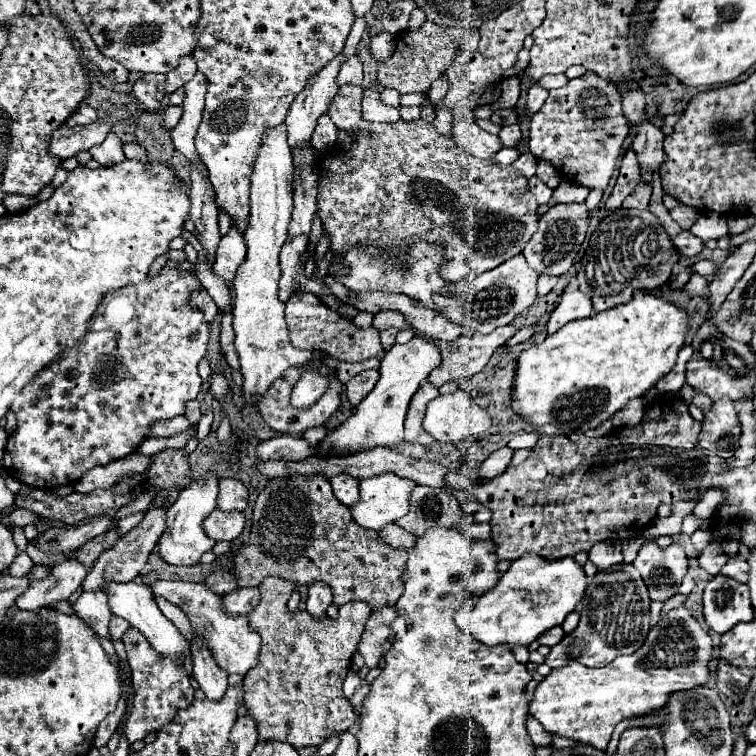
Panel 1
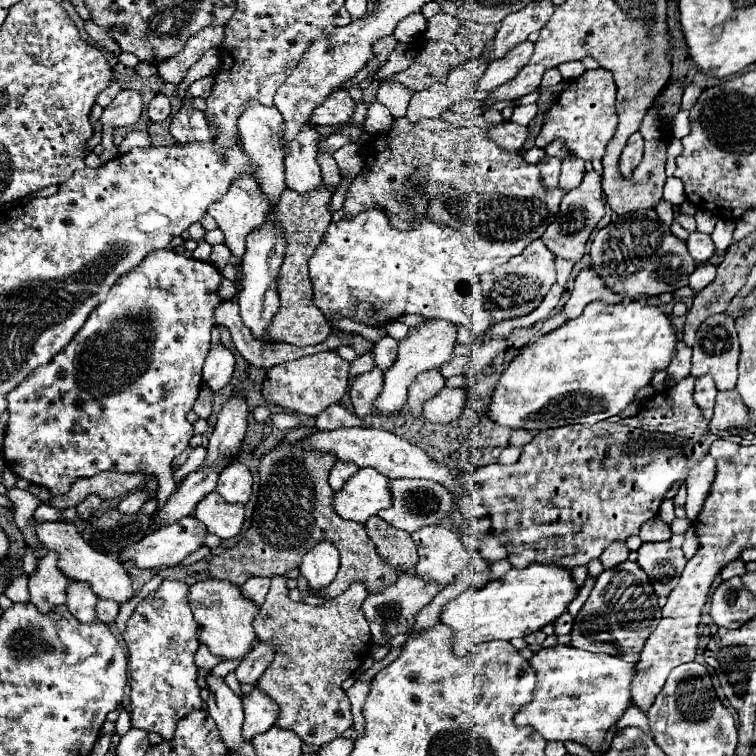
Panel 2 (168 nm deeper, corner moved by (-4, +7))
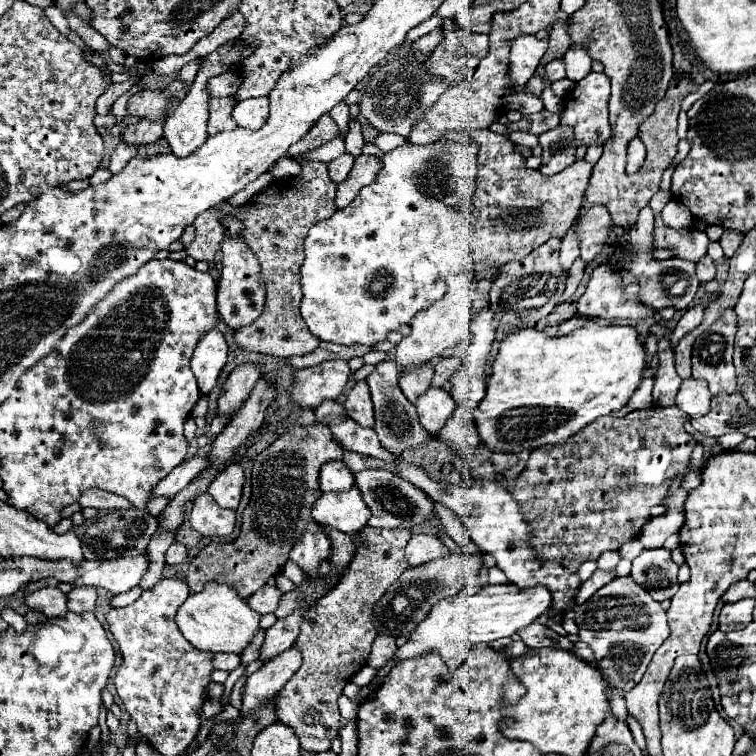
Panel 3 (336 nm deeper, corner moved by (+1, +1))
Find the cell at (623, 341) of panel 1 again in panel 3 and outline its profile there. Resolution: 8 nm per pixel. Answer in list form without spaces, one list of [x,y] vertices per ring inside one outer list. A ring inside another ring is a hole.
[[[589,318],[585,326],[573,330],[567,336],[545,336],[543,332],[525,328],[517,334],[509,334],[493,362],[493,374],[487,384],[485,398],[473,412],[479,438],[493,452],[519,454],[523,448],[535,450],[545,444],[559,444],[567,436],[585,428],[599,416],[607,416],[621,410],[631,394],[639,388],[647,370],[645,344],[635,326],[613,326],[599,324],[599,318]],[[519,408],[533,408],[537,412],[519,412]]]

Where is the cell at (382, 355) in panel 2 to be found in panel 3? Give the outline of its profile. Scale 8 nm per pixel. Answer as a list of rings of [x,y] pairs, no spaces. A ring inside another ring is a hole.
[[[387,358],[375,366],[375,370],[367,376],[367,384],[371,388],[373,406],[375,406],[375,432],[379,434],[381,446],[385,450],[389,450],[393,454],[401,454],[405,448],[417,446],[419,442],[427,440],[427,432],[419,424],[415,406],[411,402],[407,402],[407,398],[399,390],[399,372],[391,358]]]

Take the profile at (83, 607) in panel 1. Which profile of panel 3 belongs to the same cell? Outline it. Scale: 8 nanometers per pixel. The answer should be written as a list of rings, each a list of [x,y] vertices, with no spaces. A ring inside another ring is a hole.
[[[41,588],[33,594],[27,594],[27,606],[41,610],[47,618],[63,618],[69,608],[67,608],[67,594],[61,592],[59,588]]]

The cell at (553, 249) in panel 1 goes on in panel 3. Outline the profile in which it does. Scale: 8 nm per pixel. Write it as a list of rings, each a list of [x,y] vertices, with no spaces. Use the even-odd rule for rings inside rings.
[[[603,204],[589,206],[589,208],[585,208],[585,212],[579,210],[571,228],[579,236],[581,260],[591,262],[601,252],[601,246],[605,244],[611,226],[613,226],[611,216]]]

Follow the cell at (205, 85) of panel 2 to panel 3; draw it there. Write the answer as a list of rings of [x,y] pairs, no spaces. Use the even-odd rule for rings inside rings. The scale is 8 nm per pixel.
[[[221,74],[219,78],[211,78],[207,82],[207,92],[209,96],[217,96],[217,98],[223,98],[223,96],[231,96],[235,94],[235,88],[239,88],[241,84],[241,78],[237,78],[237,74]]]

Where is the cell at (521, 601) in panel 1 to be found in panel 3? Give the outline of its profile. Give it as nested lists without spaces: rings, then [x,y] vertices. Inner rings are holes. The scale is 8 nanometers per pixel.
[[[489,584],[483,586],[477,594],[455,594],[451,598],[445,598],[437,602],[429,616],[415,628],[411,638],[397,648],[395,660],[405,660],[419,656],[427,650],[439,650],[445,664],[455,670],[467,656],[467,650],[479,642],[495,642],[499,638],[511,638],[521,628],[535,622],[539,616],[543,616],[551,608],[551,592],[545,586],[533,586],[533,588],[519,588],[513,584]]]

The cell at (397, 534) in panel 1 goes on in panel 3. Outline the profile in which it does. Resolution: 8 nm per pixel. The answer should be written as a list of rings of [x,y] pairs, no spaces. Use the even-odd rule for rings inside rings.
[[[363,526],[357,532],[361,546],[341,582],[325,594],[301,620],[301,632],[295,646],[301,650],[303,664],[293,678],[275,696],[277,722],[295,730],[303,750],[327,752],[331,740],[339,734],[339,708],[337,698],[349,678],[365,666],[375,640],[371,626],[371,606],[387,592],[387,588],[409,568],[403,550],[411,538],[409,530],[381,530]]]

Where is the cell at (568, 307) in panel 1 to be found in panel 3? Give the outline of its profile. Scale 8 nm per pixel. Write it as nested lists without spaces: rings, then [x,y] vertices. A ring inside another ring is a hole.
[[[597,266],[587,282],[585,294],[577,300],[577,316],[585,318],[647,318],[653,308],[637,300],[637,282],[631,276],[631,288],[623,288],[613,266]]]

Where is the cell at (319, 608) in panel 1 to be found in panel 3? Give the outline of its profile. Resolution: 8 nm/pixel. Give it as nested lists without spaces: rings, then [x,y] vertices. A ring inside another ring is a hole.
[[[311,522],[311,526],[307,526],[303,538],[293,546],[289,558],[305,574],[315,574],[319,570],[319,566],[329,558],[329,554],[331,554],[331,544],[329,544],[327,534],[315,522]]]

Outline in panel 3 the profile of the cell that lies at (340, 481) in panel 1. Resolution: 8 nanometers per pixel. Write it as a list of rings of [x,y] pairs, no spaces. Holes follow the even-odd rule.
[[[331,460],[325,466],[321,466],[319,484],[321,484],[323,492],[349,490],[353,486],[353,482],[355,482],[353,472],[341,460]]]

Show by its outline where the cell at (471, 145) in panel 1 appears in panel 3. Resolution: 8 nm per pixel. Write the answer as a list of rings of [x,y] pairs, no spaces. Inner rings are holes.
[[[511,132],[509,134],[509,140],[515,146],[527,146],[527,148],[535,148],[539,144],[539,136],[529,134],[529,132]]]

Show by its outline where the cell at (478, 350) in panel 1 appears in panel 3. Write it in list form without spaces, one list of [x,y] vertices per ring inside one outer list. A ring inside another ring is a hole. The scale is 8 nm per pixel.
[[[451,356],[451,358],[441,358],[437,364],[435,364],[435,376],[431,380],[431,386],[439,388],[447,382],[447,378],[457,370],[459,366],[459,356]]]

